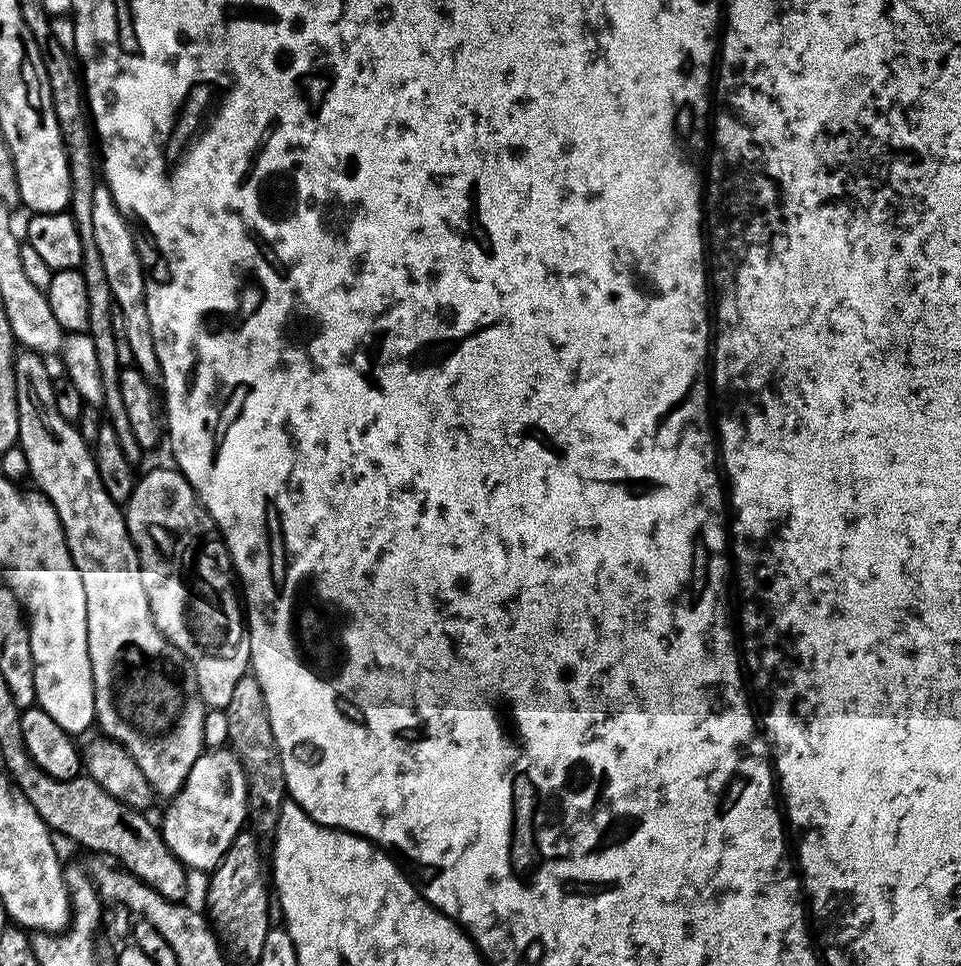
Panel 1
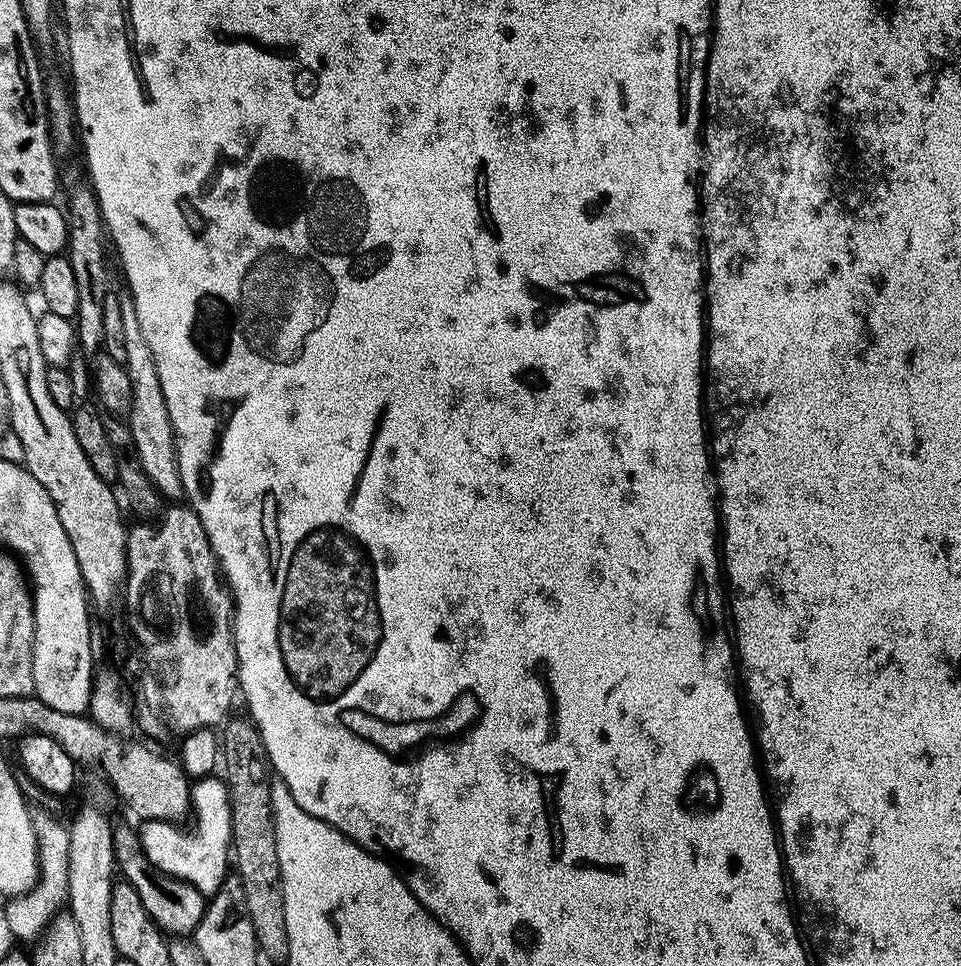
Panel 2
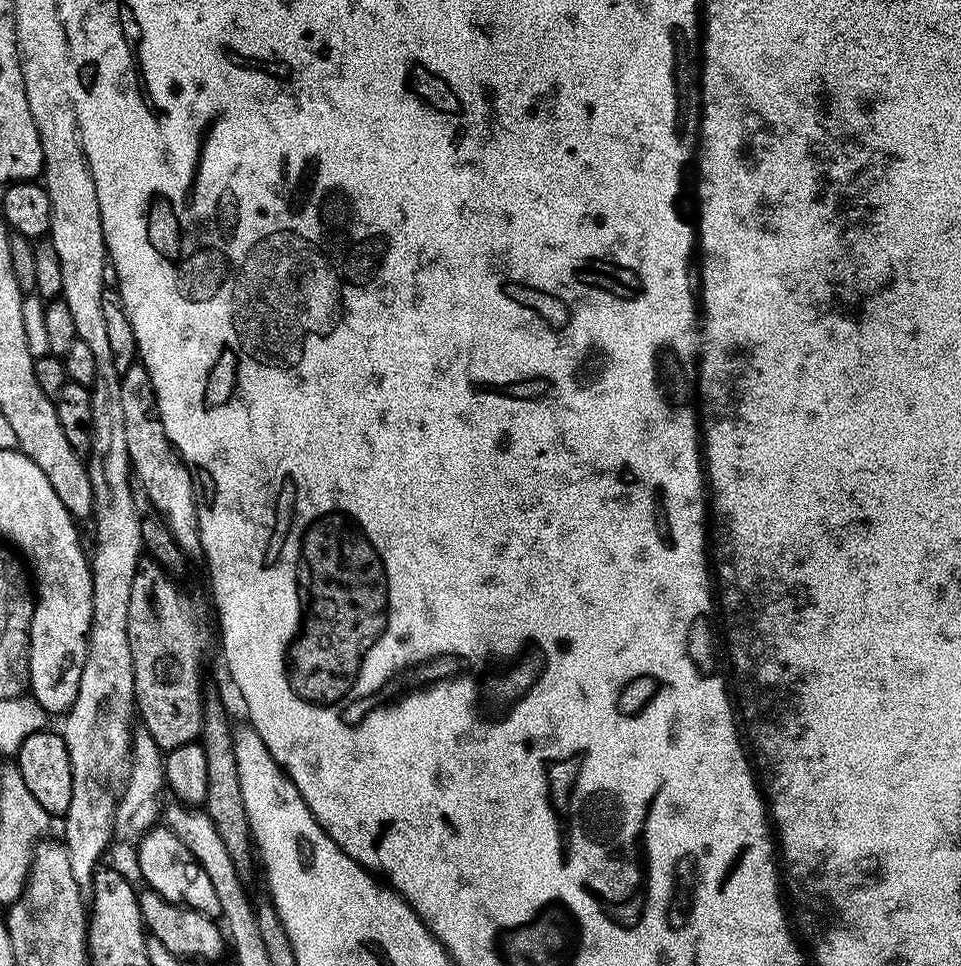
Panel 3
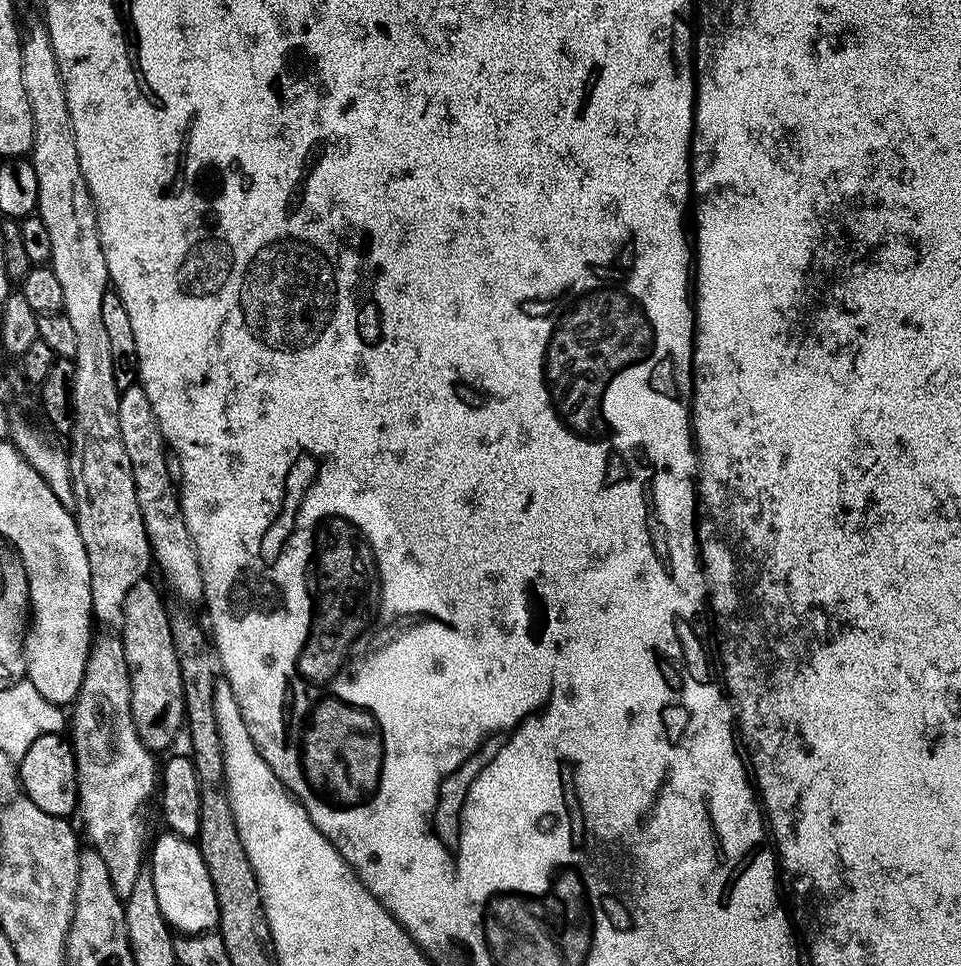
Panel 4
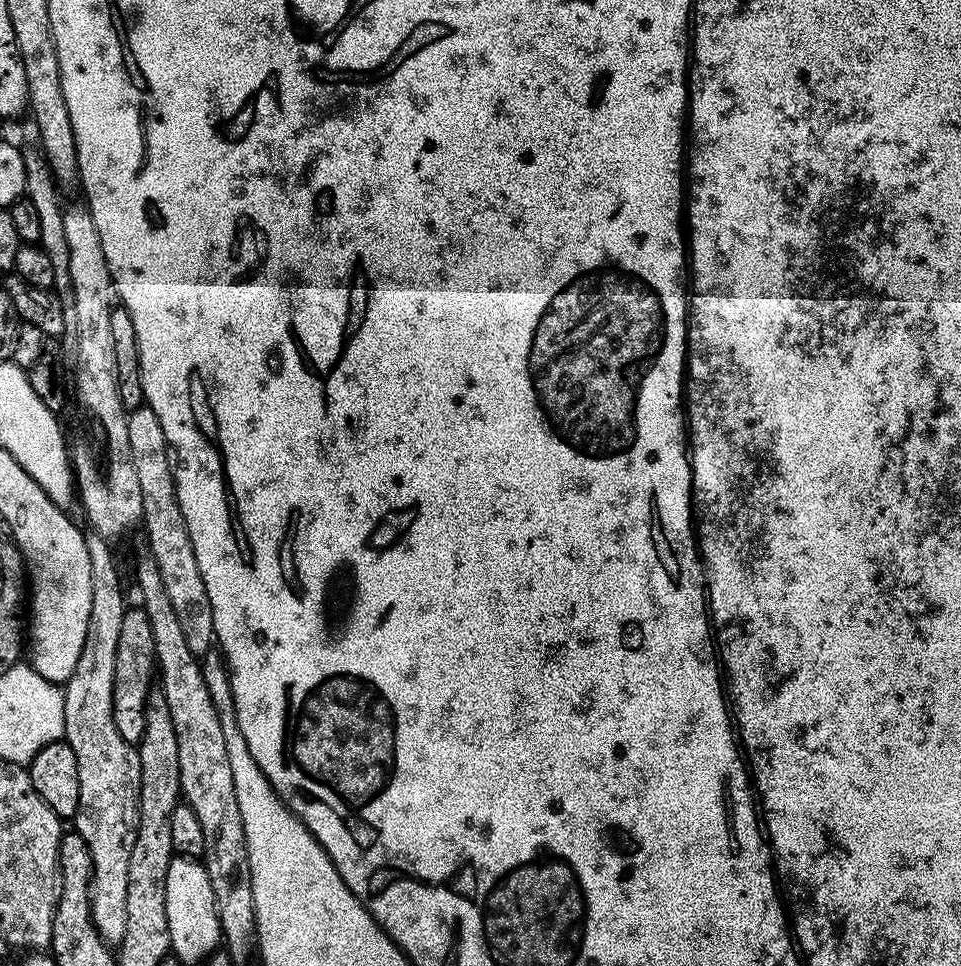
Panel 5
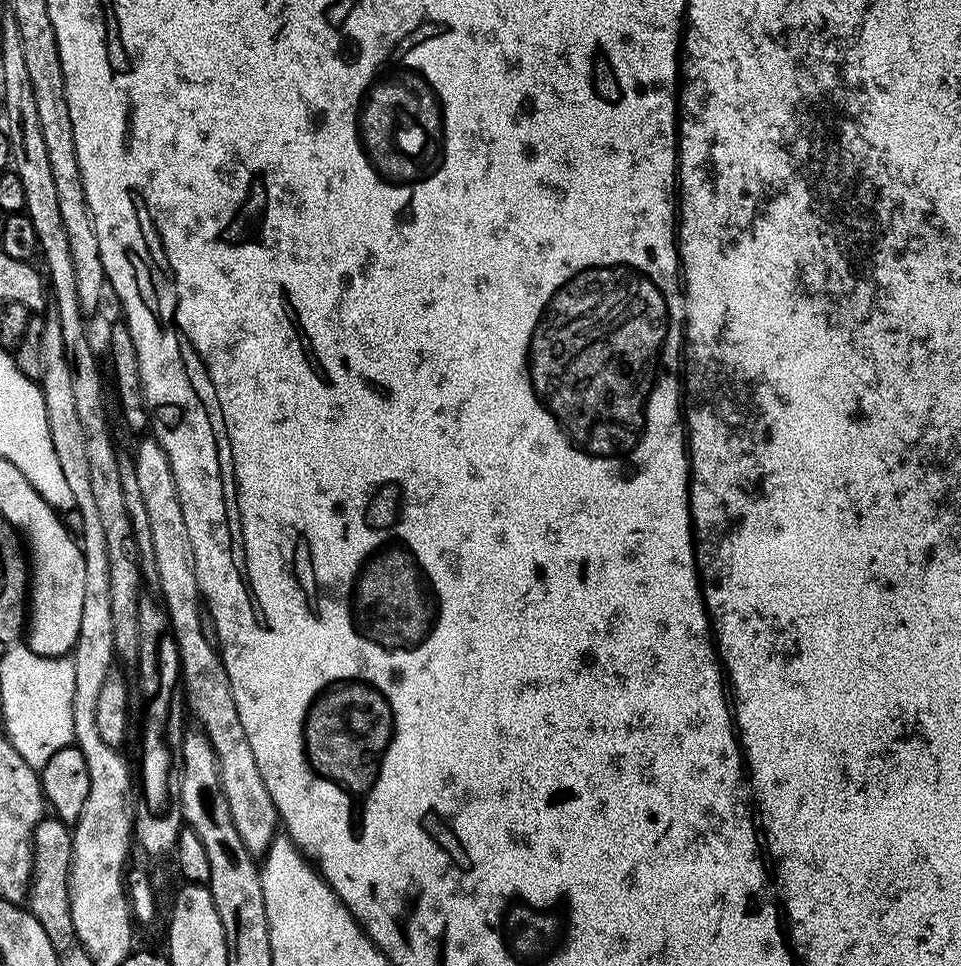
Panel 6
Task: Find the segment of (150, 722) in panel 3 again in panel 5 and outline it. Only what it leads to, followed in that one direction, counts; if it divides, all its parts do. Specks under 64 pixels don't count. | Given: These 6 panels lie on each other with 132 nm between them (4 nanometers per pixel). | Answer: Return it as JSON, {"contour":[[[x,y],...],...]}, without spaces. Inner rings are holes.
{"contour":[[[129,607],[122,618],[114,670],[114,726],[118,726],[118,734],[133,746],[139,745],[142,730],[146,730],[146,698],[154,687],[154,673],[158,668],[150,618],[146,618],[143,607],[135,607]]]}

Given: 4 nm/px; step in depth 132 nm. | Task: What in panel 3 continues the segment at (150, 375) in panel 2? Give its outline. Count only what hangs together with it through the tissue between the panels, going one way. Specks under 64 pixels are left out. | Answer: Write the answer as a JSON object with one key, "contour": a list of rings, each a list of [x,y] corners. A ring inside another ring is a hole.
{"contour":[[[137,362],[130,366],[120,377],[122,386],[122,415],[126,422],[126,450],[128,451],[128,461],[132,463],[132,474],[137,485],[144,487],[144,496],[153,504],[151,506],[160,516],[163,517],[166,526],[169,527],[170,534],[173,535],[174,542],[177,543],[185,557],[203,557],[202,538],[200,537],[200,527],[198,526],[198,488],[194,483],[194,473],[183,460],[180,453],[173,448],[168,441],[166,430],[162,426],[159,416],[156,414],[156,395],[154,386],[150,382],[150,374],[144,369],[143,364]]]}

